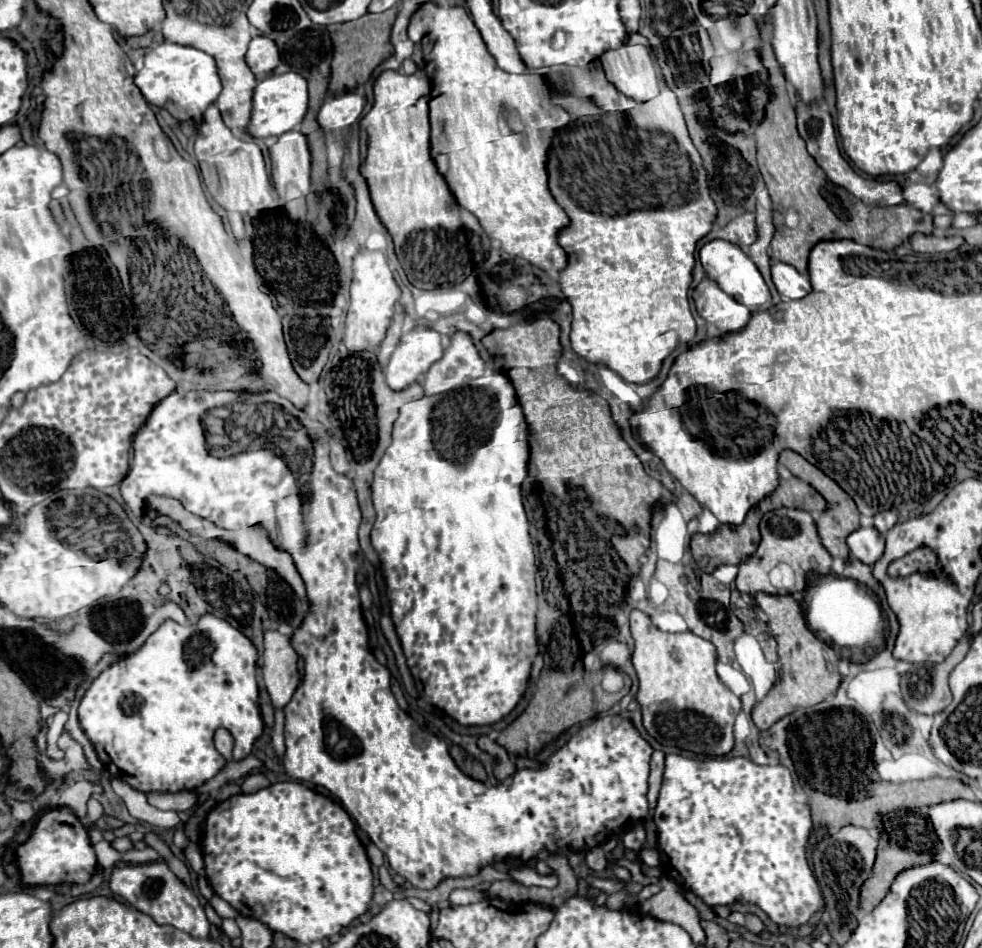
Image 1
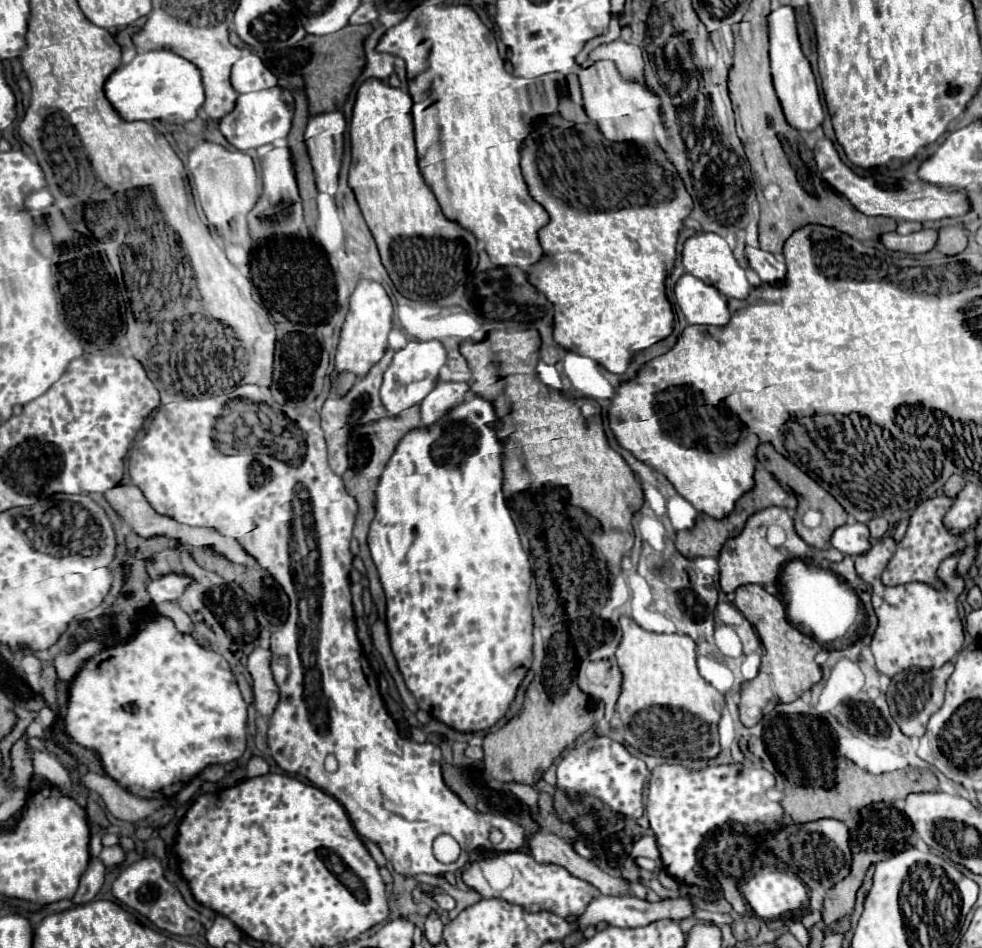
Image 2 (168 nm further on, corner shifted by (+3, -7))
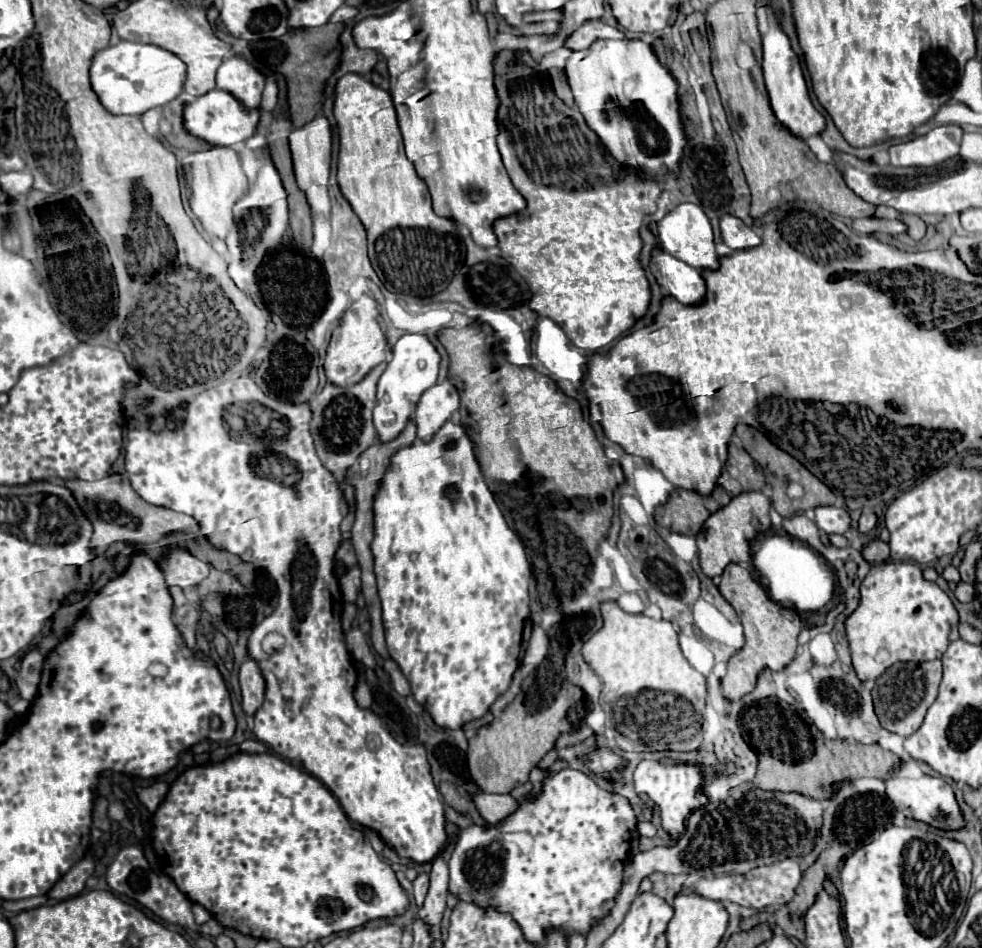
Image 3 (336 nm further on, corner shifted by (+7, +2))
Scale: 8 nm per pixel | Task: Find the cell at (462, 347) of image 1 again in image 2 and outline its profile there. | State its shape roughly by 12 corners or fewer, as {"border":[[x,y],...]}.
{"border":[[437,382],[421,402],[423,426],[461,404],[465,382]]}

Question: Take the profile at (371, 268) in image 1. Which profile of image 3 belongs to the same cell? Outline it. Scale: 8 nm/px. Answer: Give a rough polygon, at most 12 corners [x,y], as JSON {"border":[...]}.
{"border":[[363,293],[333,331],[327,379],[359,383],[385,355],[379,303]]}

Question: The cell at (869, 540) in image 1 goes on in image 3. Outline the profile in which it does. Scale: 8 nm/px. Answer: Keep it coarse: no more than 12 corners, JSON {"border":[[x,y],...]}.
{"border":[[817,507],[815,523],[825,533],[845,535],[847,509]]}

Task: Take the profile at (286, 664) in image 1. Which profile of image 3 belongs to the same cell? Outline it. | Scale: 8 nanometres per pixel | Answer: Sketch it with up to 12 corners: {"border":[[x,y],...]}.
{"border":[[255,659],[239,669],[243,709],[253,715],[265,701],[265,679]]}

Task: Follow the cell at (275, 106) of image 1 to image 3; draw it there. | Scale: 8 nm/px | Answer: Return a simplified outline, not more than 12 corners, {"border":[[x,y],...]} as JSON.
{"border":[[213,89],[185,107],[185,129],[211,145],[259,131],[263,109]]}

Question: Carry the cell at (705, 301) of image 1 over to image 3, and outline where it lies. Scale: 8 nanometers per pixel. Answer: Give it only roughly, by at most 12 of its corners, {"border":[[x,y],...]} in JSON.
{"border":[[655,249],[651,273],[663,295],[701,305],[707,285],[695,267]]}

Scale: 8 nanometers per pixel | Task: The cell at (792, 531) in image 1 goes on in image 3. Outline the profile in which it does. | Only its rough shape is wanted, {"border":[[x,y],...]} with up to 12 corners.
{"border":[[737,495],[697,537],[703,573],[749,565],[771,499]]}

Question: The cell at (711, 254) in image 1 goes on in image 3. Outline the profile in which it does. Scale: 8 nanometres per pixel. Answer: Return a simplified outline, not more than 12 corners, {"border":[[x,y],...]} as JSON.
{"border":[[675,207],[657,223],[663,249],[699,271],[721,257],[701,207]]}

